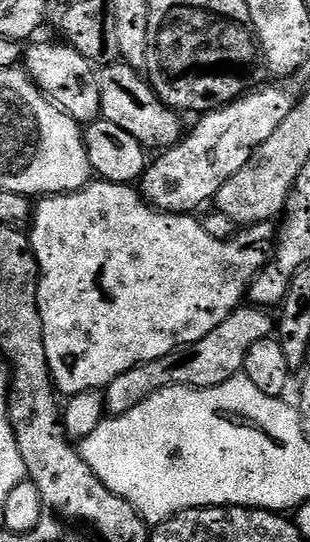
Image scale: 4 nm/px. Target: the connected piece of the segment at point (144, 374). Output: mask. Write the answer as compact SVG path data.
M256 306L236 308L222 324L211 330L211 334L207 334L207 338L177 348L155 362L143 362L119 374L119 378L115 378L115 382L103 390L106 413L109 416L127 414L127 410L135 410L139 402L151 398L151 394L164 388L210 388L227 382L227 378L242 375L251 346L270 339L274 332L275 316L272 311Z

